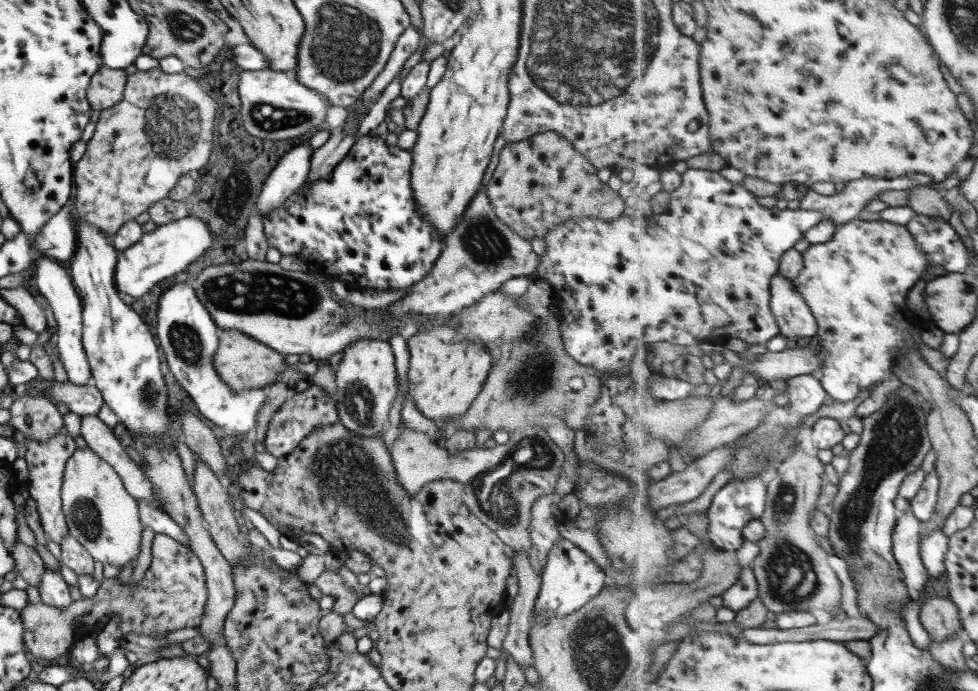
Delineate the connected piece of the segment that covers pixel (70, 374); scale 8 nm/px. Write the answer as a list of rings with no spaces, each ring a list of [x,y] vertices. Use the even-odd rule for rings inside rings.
[[[38,256],[34,260],[35,266],[31,270],[32,282],[35,285],[36,296],[43,297],[51,308],[53,320],[56,324],[55,338],[57,338],[57,351],[59,360],[63,364],[63,369],[67,373],[67,381],[75,386],[85,386],[91,383],[91,371],[85,358],[83,348],[81,348],[82,336],[82,302],[73,286],[72,280],[67,275],[65,264],[57,262],[48,256]]]

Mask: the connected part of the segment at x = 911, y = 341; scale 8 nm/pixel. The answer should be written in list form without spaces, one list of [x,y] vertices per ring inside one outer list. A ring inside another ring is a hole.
[[[860,219],[839,224],[834,238],[823,244],[811,245],[804,252],[805,268],[793,279],[798,291],[803,295],[812,313],[818,320],[818,336],[823,356],[822,377],[819,379],[827,395],[837,403],[855,400],[861,390],[873,387],[875,382],[882,383],[892,378],[904,377],[900,369],[899,356],[907,350],[918,350],[917,346],[926,344],[929,339],[923,327],[916,327],[907,320],[907,292],[921,280],[927,282],[937,278],[939,271],[922,251],[922,244],[914,237],[907,226],[878,219],[865,221]],[[915,330],[920,342],[913,338]]]

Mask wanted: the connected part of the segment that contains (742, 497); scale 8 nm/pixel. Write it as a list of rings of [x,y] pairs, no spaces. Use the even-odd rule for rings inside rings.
[[[747,478],[747,480],[743,480],[743,482],[739,482],[739,480],[733,480],[733,482],[729,481],[722,489],[717,491],[708,509],[710,527],[707,536],[710,537],[710,540],[725,551],[738,551],[746,541],[744,528],[746,528],[753,519],[760,519],[766,511],[768,497],[767,488],[767,479]]]

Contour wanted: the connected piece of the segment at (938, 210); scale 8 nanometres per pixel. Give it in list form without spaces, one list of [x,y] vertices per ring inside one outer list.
[[[917,185],[911,187],[908,193],[910,194],[908,204],[915,213],[930,217],[939,217],[950,222],[953,209],[947,203],[944,195],[941,195],[937,190],[929,186]]]

